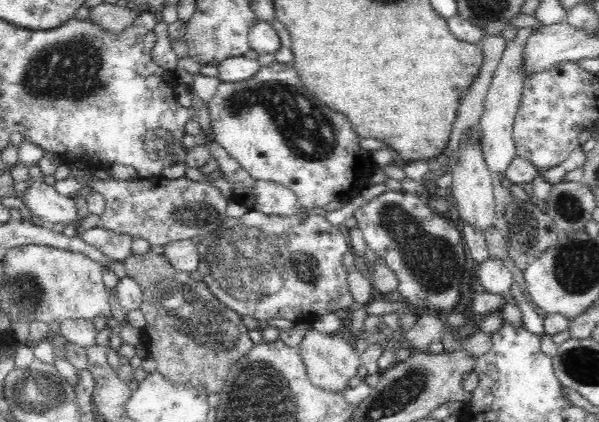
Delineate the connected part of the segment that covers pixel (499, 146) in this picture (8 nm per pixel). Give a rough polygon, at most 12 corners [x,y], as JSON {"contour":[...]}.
{"contour":[[518,29],[493,72],[480,118],[489,170],[505,174],[522,99],[523,47]]}

